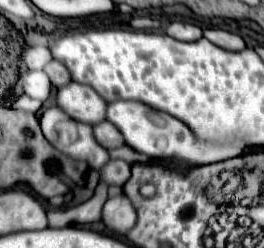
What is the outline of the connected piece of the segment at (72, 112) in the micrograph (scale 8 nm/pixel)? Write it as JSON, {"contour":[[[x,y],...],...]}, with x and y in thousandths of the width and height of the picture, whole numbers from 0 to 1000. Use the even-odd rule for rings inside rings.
{"contour":[[[265,327],[220,359],[212,423],[273,480],[333,504],[364,504],[371,488],[402,480],[402,407],[371,391],[348,351],[288,327]]]}

